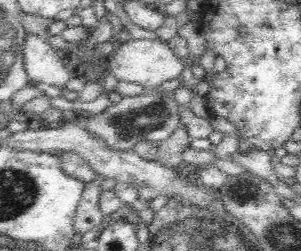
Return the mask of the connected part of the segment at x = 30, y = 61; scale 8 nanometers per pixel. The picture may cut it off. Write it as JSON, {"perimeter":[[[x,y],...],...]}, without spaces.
{"perimeter":[[[34,34],[26,38],[23,59],[25,72],[34,82],[64,89],[71,78],[70,71],[66,69],[67,55],[55,51]]]}

